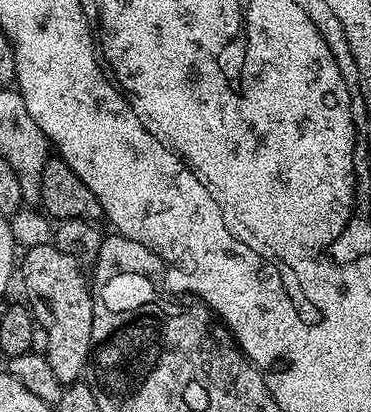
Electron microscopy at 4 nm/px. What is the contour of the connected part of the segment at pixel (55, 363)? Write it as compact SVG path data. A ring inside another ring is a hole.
M53 244L32 246L20 258L20 278L26 285L28 309L35 323L46 333L44 353L56 380L63 384L77 382L83 377L90 360L90 337L94 315L94 295L91 283L82 275L83 267L77 258L60 252Z

